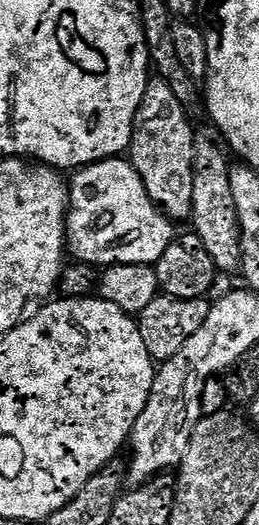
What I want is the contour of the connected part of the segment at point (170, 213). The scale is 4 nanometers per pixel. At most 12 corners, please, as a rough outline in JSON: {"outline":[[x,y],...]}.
{"outline":[[143,89],[129,162],[172,221],[191,214],[188,112]]}

